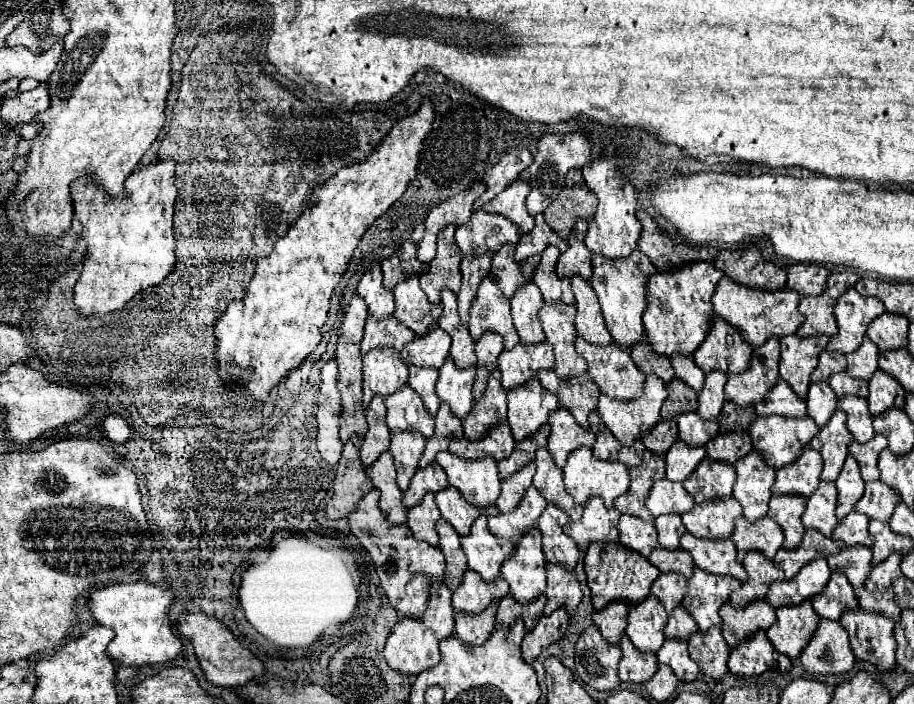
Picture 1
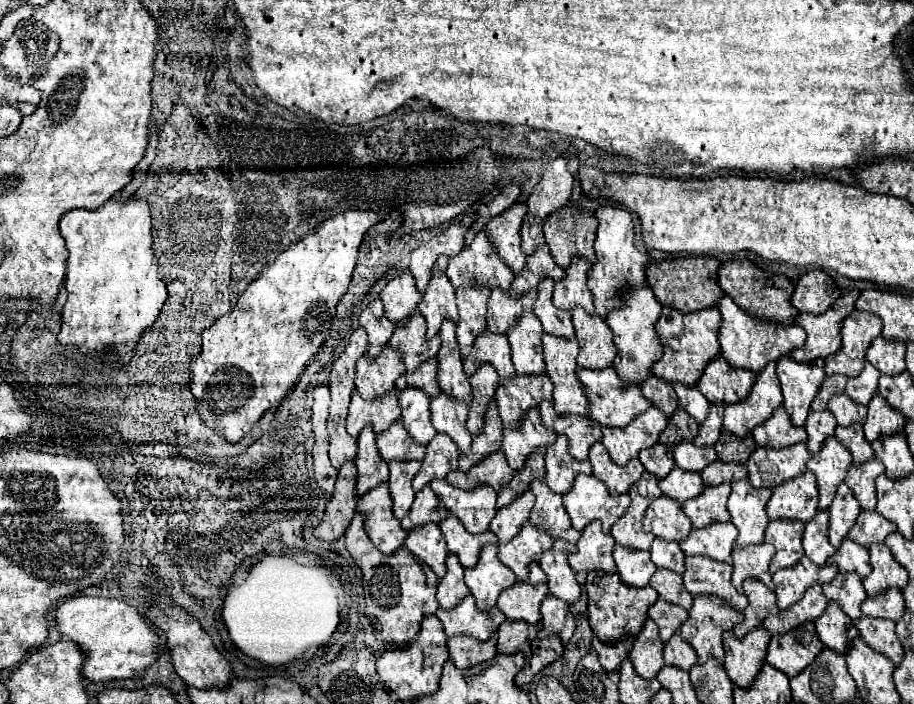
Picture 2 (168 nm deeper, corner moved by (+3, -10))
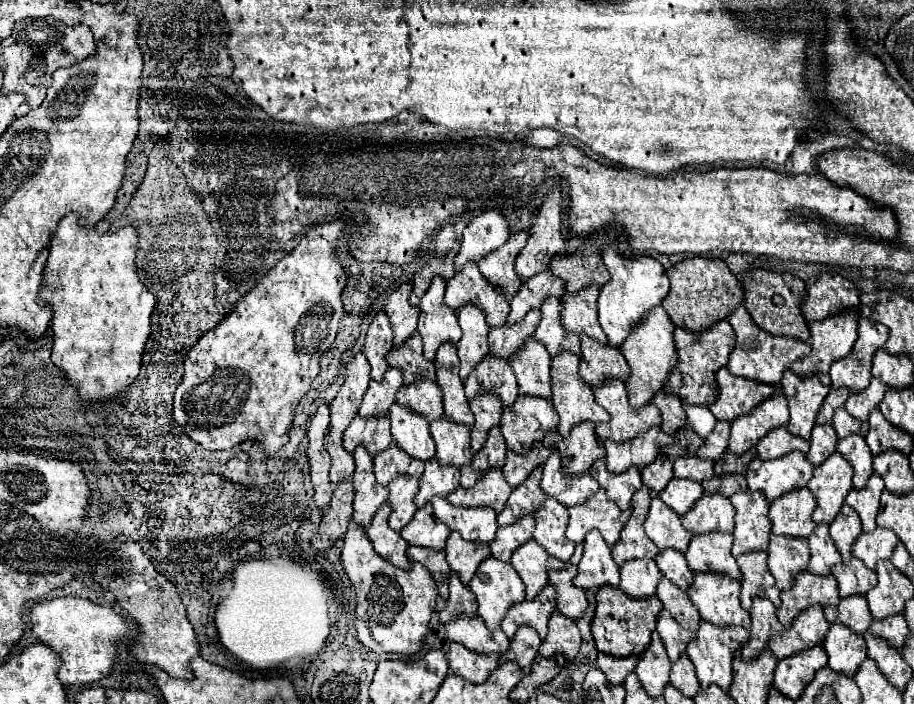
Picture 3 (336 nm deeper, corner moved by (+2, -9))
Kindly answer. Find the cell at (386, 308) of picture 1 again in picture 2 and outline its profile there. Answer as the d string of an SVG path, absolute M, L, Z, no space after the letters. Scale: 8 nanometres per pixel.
M380 298L370 302L368 308L362 310L360 324L368 332L368 354L374 358L374 356L378 356L378 350L382 350L382 346L390 340L390 336L394 332L394 324L384 316Z

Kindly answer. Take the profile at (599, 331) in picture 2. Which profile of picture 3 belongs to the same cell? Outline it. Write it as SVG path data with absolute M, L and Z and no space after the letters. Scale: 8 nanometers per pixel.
M581 335L579 371L591 387L597 387L607 379L627 381L629 377L629 365L621 351L611 349L611 345L599 345L587 335Z

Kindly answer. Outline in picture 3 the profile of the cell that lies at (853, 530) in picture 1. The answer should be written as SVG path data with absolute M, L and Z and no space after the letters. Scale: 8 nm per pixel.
M851 559L847 565L839 565L833 571L837 583L839 583L839 597L851 597L851 595L865 595L869 589L875 587L877 575L865 567L865 563L859 563L859 559Z

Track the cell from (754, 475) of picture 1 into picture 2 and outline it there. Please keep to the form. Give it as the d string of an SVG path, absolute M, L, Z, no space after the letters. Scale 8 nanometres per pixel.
M748 478L732 482L732 494L728 498L728 512L738 528L738 546L762 544L764 530L770 518L766 516L766 502L770 500L770 488L754 488Z

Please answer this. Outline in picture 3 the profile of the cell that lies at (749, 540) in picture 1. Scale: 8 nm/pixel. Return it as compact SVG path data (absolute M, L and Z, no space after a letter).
M753 551L753 553L741 555L737 559L737 565L739 565L741 573L743 573L743 581L741 581L741 607L745 611L751 609L751 601L755 597L765 597L775 607L781 607L781 599L779 599L781 591L777 589L775 579L769 573L767 553L765 551Z

